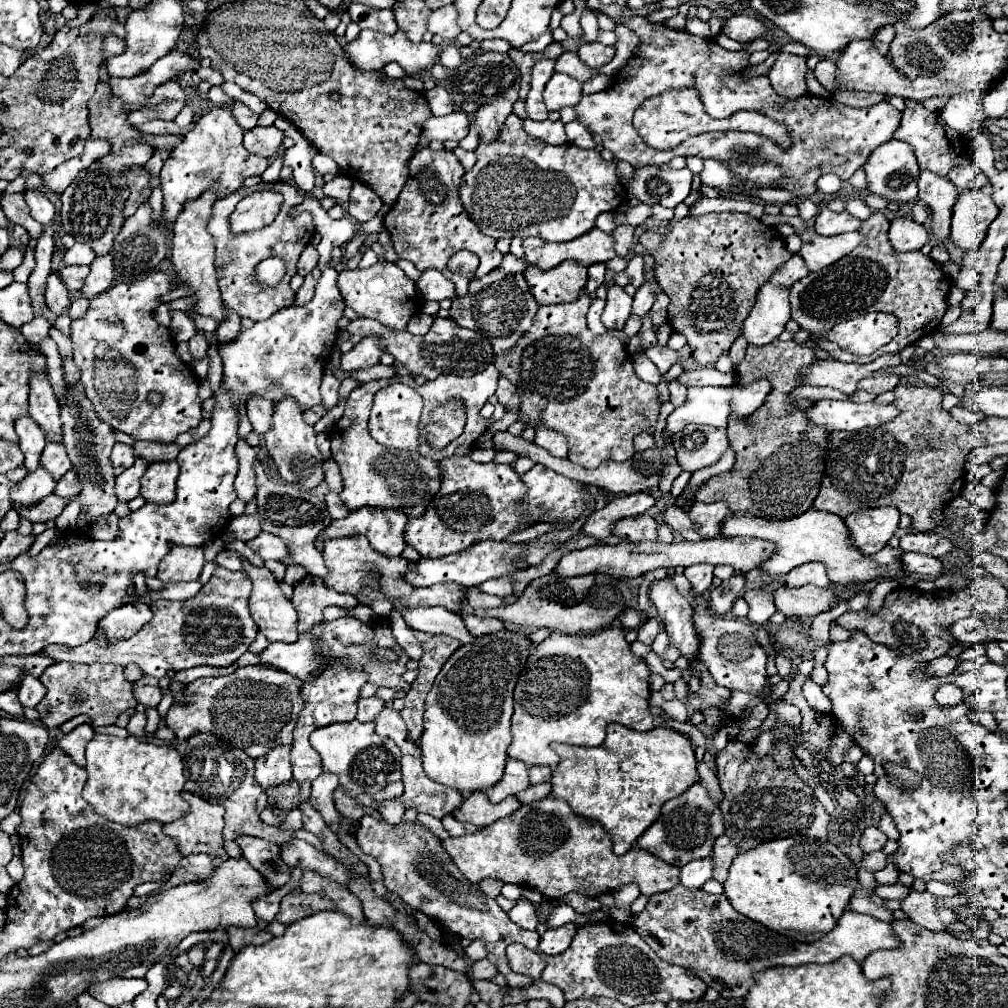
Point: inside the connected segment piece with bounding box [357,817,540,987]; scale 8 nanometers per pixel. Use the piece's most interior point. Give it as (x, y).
(415, 866)

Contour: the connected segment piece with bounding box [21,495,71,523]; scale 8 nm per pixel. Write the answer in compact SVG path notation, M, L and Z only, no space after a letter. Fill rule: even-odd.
M49 495L45 497L45 501L41 501L41 505L33 505L33 509L21 509L21 517L29 519L31 523L39 523L39 521L45 523L49 519L57 519L69 503L71 499Z

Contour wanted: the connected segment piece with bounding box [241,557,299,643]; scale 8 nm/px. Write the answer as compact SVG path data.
M245 557L243 561L243 573L247 575L247 579L253 583L251 589L251 597L249 597L249 611L253 621L257 623L259 631L267 637L267 641L285 641L285 643L295 643L297 641L297 611L291 605L291 601L283 595L283 591L279 589L279 583L275 581L273 573L267 567L255 567L251 565Z

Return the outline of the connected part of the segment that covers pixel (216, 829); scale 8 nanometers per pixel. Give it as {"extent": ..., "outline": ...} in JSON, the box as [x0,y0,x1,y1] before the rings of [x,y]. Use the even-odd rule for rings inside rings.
{"extent":[163,791,227,862],"outline":[[[187,791],[185,801],[191,805],[191,813],[179,821],[163,825],[163,833],[177,843],[181,855],[207,853],[214,862],[227,855],[221,837],[225,809]]]}

